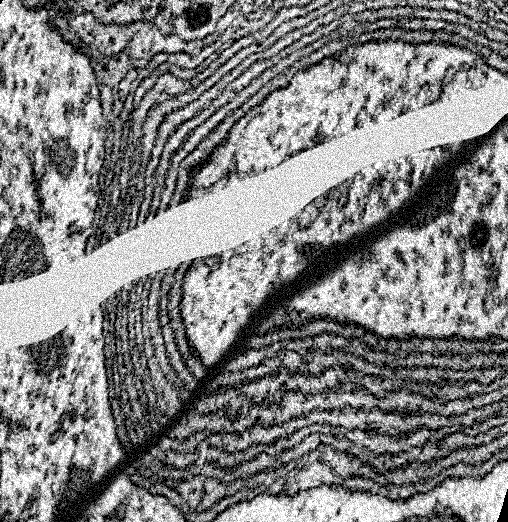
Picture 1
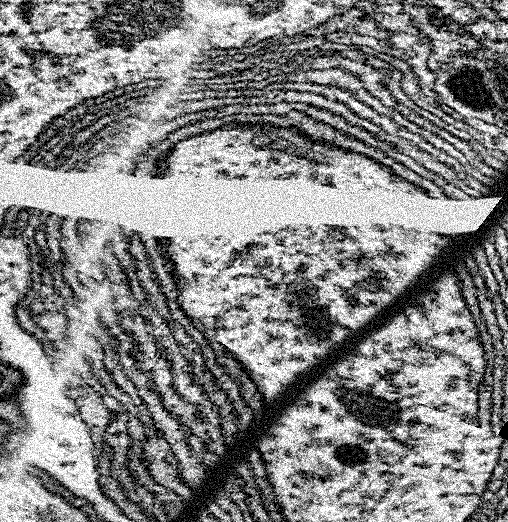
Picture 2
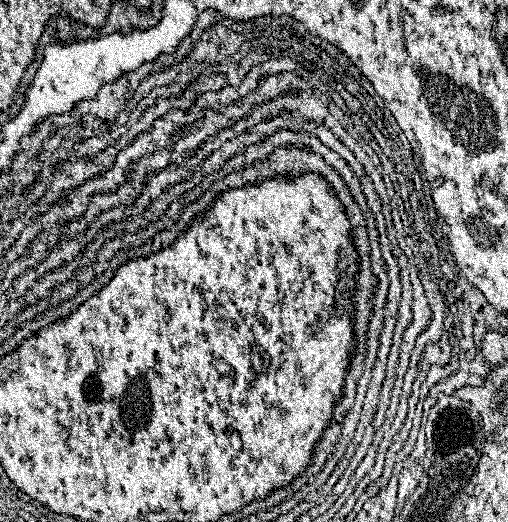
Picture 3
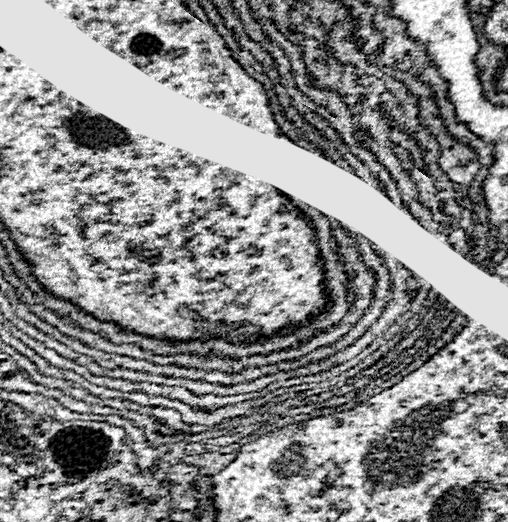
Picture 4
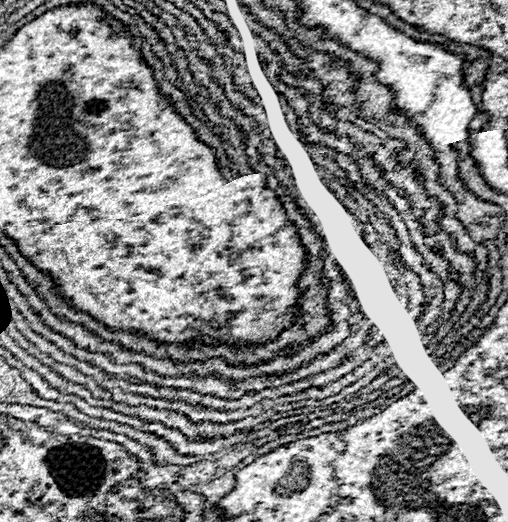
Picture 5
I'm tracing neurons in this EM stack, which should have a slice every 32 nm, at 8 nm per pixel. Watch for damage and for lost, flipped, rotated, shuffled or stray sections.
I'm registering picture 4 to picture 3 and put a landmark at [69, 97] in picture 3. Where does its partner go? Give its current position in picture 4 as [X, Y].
[414, 8]

